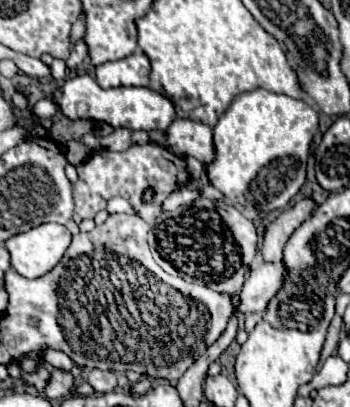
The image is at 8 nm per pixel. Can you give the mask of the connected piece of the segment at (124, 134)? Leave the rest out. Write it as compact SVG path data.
M116 128L110 136L100 138L100 146L106 150L112 150L112 152L122 152L122 150L130 148L130 144L132 144L130 130L126 130L126 128Z

